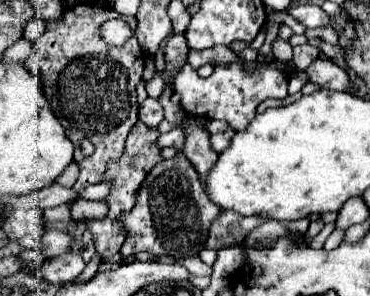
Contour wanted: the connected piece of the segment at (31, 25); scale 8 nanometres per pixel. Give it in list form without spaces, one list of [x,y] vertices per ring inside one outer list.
[[[33,19],[33,21],[29,21],[29,23],[25,25],[25,31],[23,31],[23,39],[35,41],[35,39],[37,39],[37,37],[43,33],[43,29],[45,29],[43,21],[37,21],[37,19]]]

